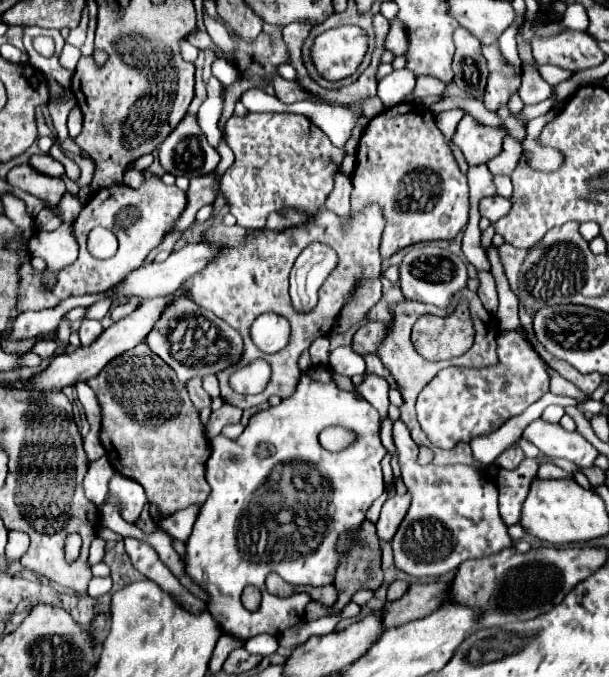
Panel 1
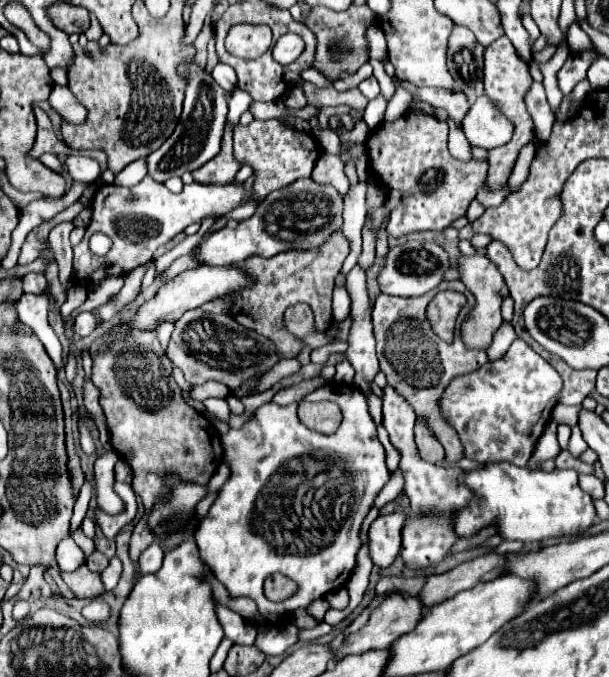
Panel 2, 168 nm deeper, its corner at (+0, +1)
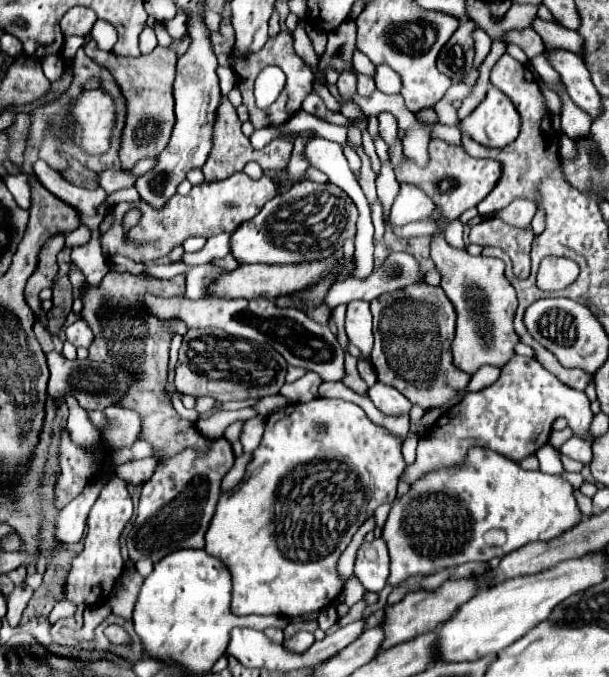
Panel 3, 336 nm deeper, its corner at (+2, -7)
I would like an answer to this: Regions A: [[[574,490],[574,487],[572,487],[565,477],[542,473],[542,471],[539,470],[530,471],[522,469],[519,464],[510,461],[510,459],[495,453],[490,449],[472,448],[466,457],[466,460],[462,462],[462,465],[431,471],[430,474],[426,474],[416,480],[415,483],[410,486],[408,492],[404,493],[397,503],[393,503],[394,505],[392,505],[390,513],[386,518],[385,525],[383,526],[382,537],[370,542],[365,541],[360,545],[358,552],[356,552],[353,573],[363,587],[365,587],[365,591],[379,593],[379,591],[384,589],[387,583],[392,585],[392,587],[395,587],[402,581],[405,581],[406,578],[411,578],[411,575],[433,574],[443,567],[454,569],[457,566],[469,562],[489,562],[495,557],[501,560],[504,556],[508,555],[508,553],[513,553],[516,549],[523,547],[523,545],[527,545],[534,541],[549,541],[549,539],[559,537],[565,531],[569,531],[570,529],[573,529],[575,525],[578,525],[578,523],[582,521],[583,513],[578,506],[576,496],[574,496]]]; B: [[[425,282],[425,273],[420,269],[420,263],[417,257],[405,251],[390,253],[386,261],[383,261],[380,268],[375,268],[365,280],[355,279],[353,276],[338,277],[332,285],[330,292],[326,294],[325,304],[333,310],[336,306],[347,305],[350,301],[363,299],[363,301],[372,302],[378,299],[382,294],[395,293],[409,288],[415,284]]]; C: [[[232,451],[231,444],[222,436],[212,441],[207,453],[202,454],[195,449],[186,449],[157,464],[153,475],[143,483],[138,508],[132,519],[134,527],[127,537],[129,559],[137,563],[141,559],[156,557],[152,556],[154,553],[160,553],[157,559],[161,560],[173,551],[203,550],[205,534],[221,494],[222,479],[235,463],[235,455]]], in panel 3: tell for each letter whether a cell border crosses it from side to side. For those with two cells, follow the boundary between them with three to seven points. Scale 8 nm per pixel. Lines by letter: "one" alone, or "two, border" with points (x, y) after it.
A: two, border (381, 537), (389, 554), (387, 582)
B: one
C: one

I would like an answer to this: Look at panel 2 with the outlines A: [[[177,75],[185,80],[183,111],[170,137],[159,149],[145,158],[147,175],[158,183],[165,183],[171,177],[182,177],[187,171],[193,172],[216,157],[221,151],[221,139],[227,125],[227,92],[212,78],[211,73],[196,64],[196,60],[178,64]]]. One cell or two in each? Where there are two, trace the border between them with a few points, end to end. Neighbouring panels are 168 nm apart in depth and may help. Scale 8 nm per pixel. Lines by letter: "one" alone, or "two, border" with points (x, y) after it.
A: one

